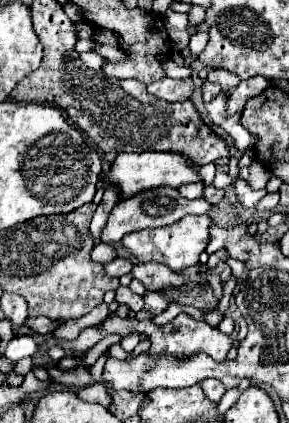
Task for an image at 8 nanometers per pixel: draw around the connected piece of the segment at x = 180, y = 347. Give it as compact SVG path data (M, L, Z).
M184 312L164 326L156 326L154 322L148 324L152 324L152 330L148 330L148 338L152 342L152 356L158 356L158 352L170 352L178 356L206 352L214 360L226 360L226 354L234 342L230 334L208 326L206 322L194 320Z

